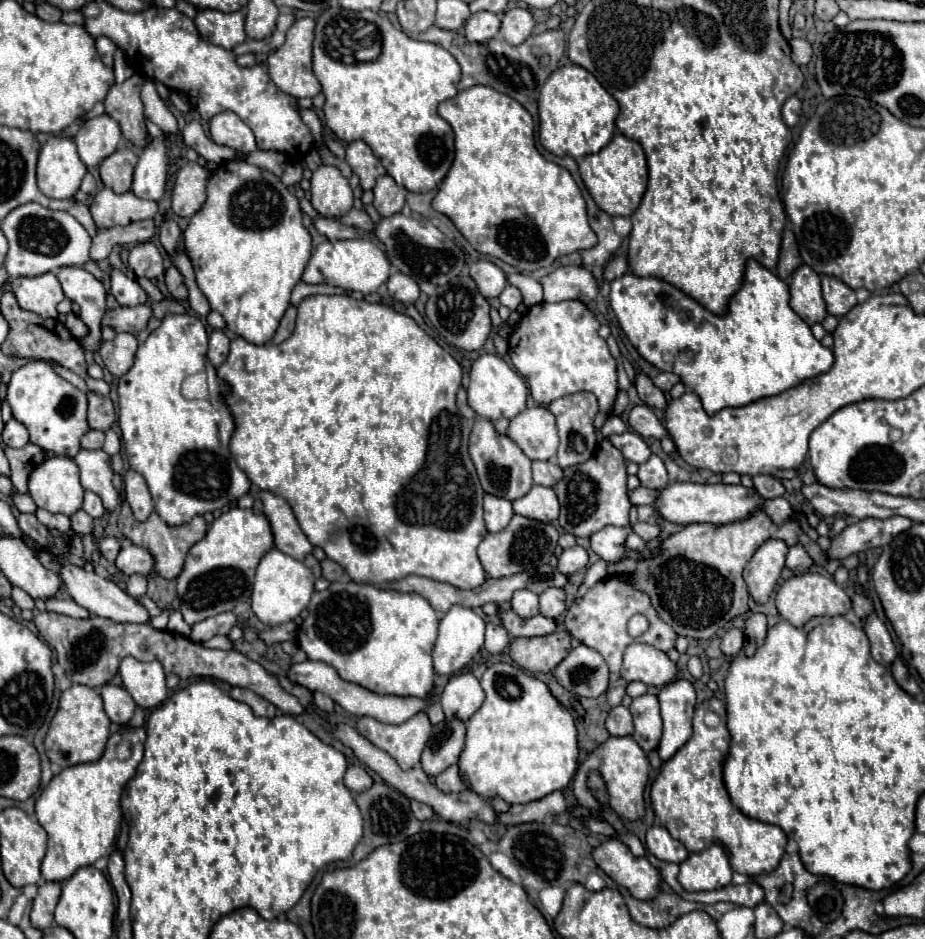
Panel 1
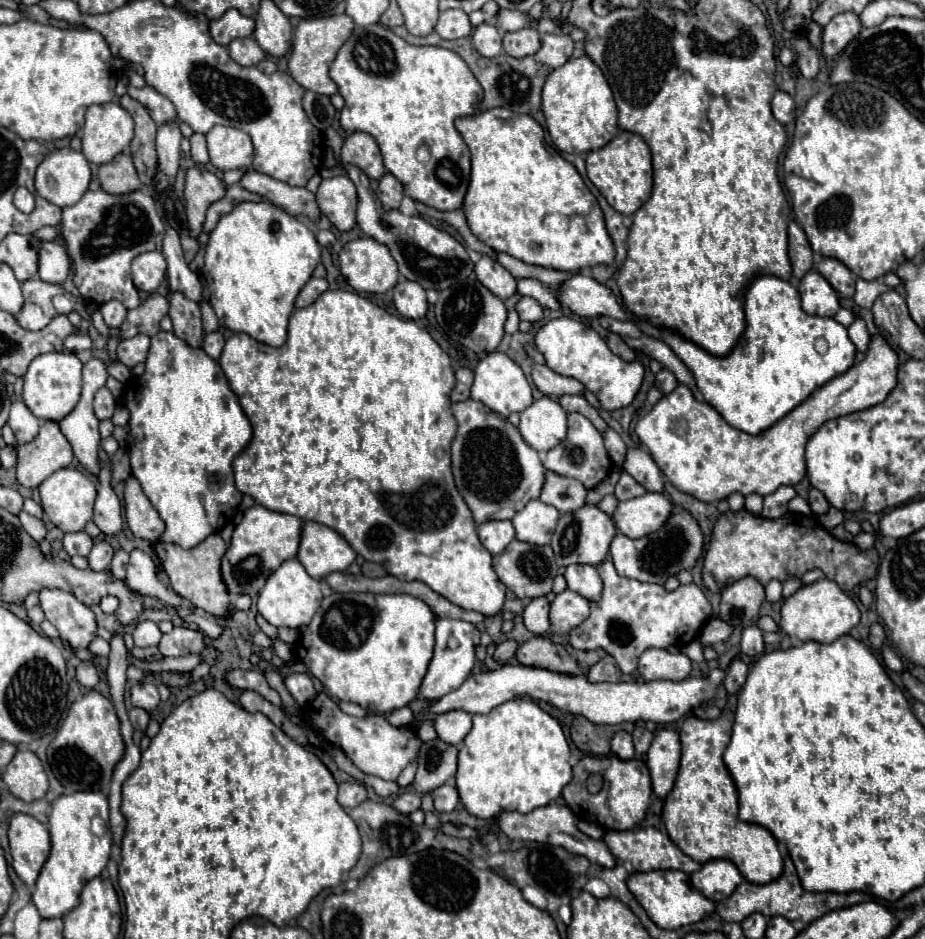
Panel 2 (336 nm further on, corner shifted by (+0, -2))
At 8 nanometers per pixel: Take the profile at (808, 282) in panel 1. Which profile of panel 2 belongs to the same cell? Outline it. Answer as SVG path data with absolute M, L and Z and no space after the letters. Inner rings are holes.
M808 271L800 279L798 291L802 297L802 309L808 315L834 317L840 309L840 301L838 301L836 291L830 287L830 283L818 271Z

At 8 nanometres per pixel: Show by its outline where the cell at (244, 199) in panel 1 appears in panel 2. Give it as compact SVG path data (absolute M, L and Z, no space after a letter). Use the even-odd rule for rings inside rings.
M242 201L230 213L222 215L216 229L210 233L210 241L206 247L206 265L202 269L204 283L204 299L214 307L220 323L230 331L248 333L252 339L280 347L286 341L288 319L294 311L294 299L304 283L312 277L320 261L320 249L312 229L284 213L284 209L268 203L268 201Z

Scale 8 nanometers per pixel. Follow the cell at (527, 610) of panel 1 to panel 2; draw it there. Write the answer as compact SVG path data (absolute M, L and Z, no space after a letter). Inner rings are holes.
M536 597L536 599L532 599L532 601L524 607L524 613L522 613L526 629L532 631L534 635L546 633L548 627L550 627L548 609L550 609L550 603L546 601L546 597Z

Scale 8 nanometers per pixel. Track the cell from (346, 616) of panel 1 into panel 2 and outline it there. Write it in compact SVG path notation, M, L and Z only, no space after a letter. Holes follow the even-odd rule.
M332 593L328 597L324 597L322 601L322 607L320 611L314 615L312 623L302 629L300 633L300 641L296 643L296 655L298 659L310 669L310 673L324 685L324 689L328 691L330 697L338 699L338 701L352 701L352 703L358 703L360 707L364 707L366 711L374 711L374 713L388 713L388 711L394 711L394 709L400 709L400 707L406 707L408 703L412 703L416 697L418 697L418 691L420 691L420 685L422 685L422 679L426 675L426 669L428 669L428 663L432 659L432 649L434 649L434 623L436 623L436 617L434 613L428 609L428 605L424 605L424 601L416 599L416 597L408 597L408 595L372 595L372 593Z

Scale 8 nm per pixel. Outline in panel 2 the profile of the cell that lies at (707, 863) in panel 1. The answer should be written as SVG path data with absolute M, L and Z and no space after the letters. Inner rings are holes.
M716 859L716 861L704 863L700 871L692 873L690 881L694 889L698 889L704 897L718 903L718 901L724 901L740 885L742 875L736 869L736 865L732 865L732 861Z

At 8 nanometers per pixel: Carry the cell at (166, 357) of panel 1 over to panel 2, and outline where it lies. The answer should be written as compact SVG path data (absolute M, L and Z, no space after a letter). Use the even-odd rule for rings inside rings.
M160 331L152 337L146 371L140 379L126 383L124 405L130 413L127 450L132 475L140 481L144 495L166 523L162 539L192 549L210 533L224 527L242 501L242 493L234 485L232 459L250 443L252 425L240 409L240 401L232 393L218 361L208 357L200 347L190 347L172 331Z

